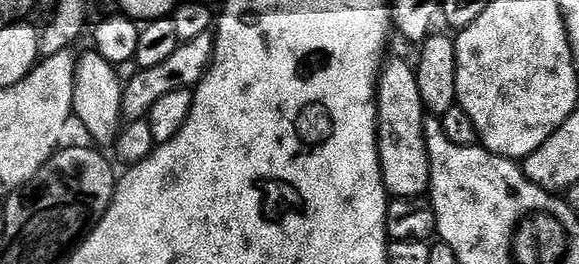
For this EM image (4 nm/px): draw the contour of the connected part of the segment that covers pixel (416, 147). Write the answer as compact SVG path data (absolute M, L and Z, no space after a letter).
M394 59L383 66L378 77L378 164L382 170L382 184L396 199L416 199L430 189L430 158L426 148L428 112L420 97L418 72L402 59Z

